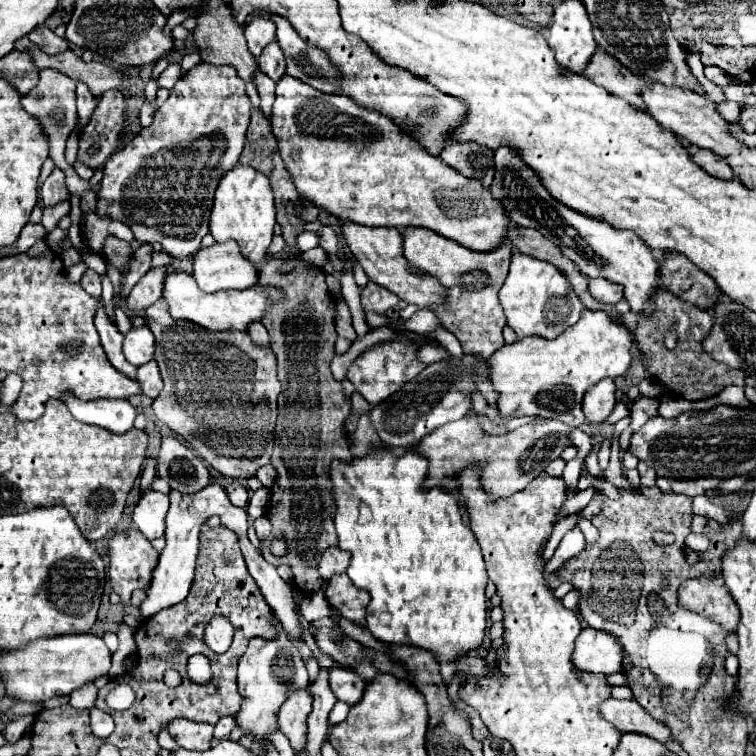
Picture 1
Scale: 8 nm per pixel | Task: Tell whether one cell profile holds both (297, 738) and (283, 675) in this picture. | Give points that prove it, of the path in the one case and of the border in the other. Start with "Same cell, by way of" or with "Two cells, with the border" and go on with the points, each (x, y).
Two cells, with the border (278, 729), (278, 725), (275, 720), (275, 715), (277, 714), (279, 707), (286, 701), (286, 694), (289, 692), (289, 689), (308, 688)

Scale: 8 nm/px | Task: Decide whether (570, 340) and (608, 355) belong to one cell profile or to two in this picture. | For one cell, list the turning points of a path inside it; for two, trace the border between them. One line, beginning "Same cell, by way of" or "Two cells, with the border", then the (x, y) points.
Same cell, by way of (591, 348)

